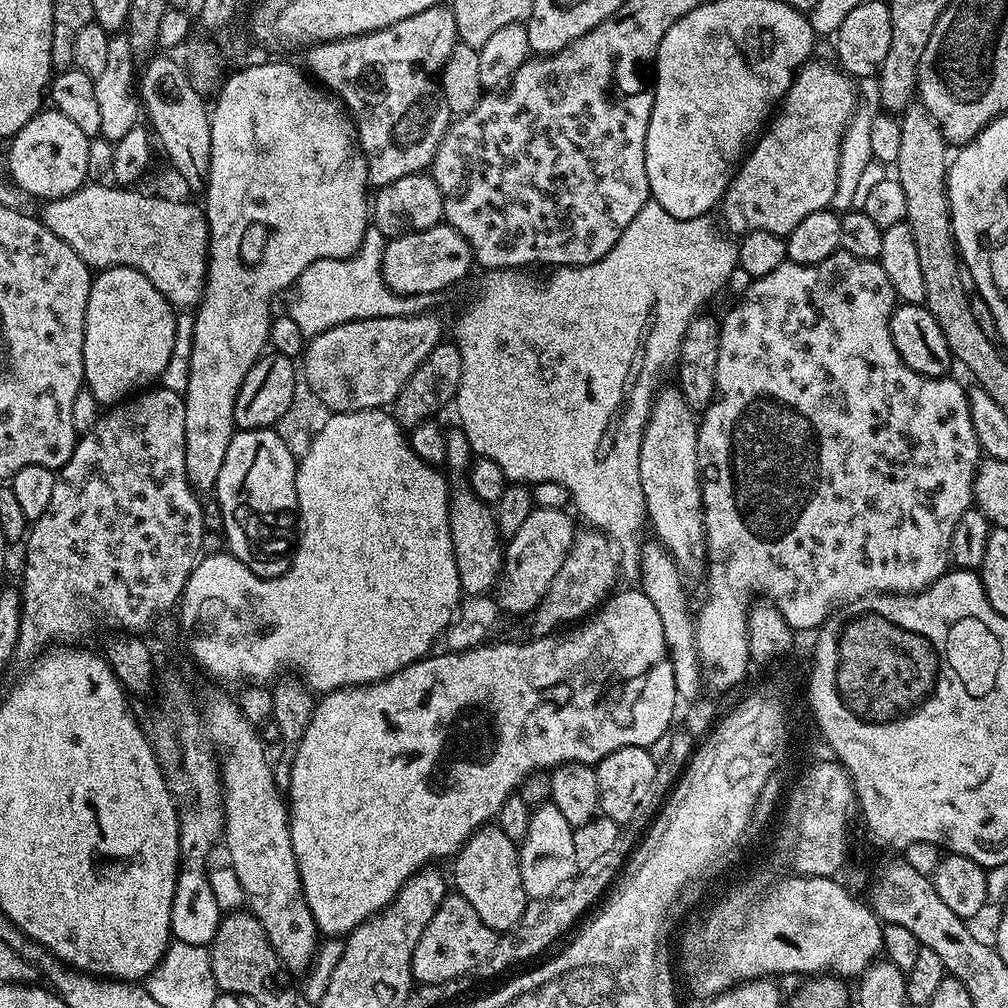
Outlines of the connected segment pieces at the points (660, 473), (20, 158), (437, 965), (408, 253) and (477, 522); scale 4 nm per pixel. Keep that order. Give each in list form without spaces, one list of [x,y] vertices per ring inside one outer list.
[[[661,387],[652,402],[652,409],[642,434],[642,446],[638,458],[638,474],[642,478],[644,504],[648,507],[646,517],[650,528],[656,531],[655,539],[663,545],[665,551],[685,577],[703,577],[706,572],[706,553],[704,550],[704,503],[700,493],[700,467],[698,466],[698,427],[697,417],[692,407],[682,398],[679,387]]]
[[[41,110],[37,112],[22,130],[18,130],[15,136],[11,137],[8,148],[8,172],[11,183],[21,192],[29,197],[38,196],[42,202],[57,200],[63,196],[74,194],[79,188],[83,188],[88,180],[88,159],[90,158],[89,137],[66,118],[66,114],[55,110]]]
[[[449,894],[438,906],[434,918],[430,918],[430,926],[426,926],[422,938],[418,938],[418,946],[414,946],[412,979],[417,985],[430,984],[475,973],[475,968],[483,969],[490,954],[494,954],[497,939],[496,931],[478,918],[478,910],[466,898]]]
[[[441,222],[425,232],[411,232],[405,236],[391,237],[385,243],[382,254],[382,278],[386,282],[386,286],[390,286],[390,290],[403,296],[439,294],[443,288],[458,283],[467,274],[468,267],[473,267],[473,264],[472,251],[466,238],[462,238],[462,234],[458,234],[458,230],[454,230],[448,223]]]
[[[471,487],[451,489],[448,498],[450,538],[454,550],[454,562],[458,566],[460,590],[464,596],[482,596],[495,589],[500,579],[500,567],[504,564],[504,550],[500,528],[496,524],[495,511],[489,501],[478,498]]]

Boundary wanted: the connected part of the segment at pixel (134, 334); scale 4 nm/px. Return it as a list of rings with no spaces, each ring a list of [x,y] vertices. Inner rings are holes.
[[[106,268],[93,279],[84,315],[84,384],[102,406],[115,406],[125,398],[155,385],[174,350],[177,313],[150,282],[133,268]]]

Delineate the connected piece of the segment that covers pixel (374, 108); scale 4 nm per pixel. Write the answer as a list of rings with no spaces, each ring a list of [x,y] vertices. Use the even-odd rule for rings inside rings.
[[[441,6],[402,18],[402,22],[394,22],[394,26],[386,26],[377,32],[328,40],[324,44],[313,44],[305,51],[308,53],[304,56],[303,67],[332,95],[340,97],[340,103],[348,109],[356,125],[356,138],[360,141],[368,167],[369,185],[383,186],[398,182],[398,178],[424,172],[431,165],[448,125],[454,119],[446,106],[438,77],[457,43],[452,9]]]

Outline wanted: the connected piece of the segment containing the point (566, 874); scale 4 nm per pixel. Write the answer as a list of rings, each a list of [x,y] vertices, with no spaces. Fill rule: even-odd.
[[[545,802],[532,808],[526,838],[518,844],[522,886],[531,899],[544,900],[553,896],[560,887],[577,875],[573,831],[570,822],[566,822],[564,815],[558,811],[558,806]]]

